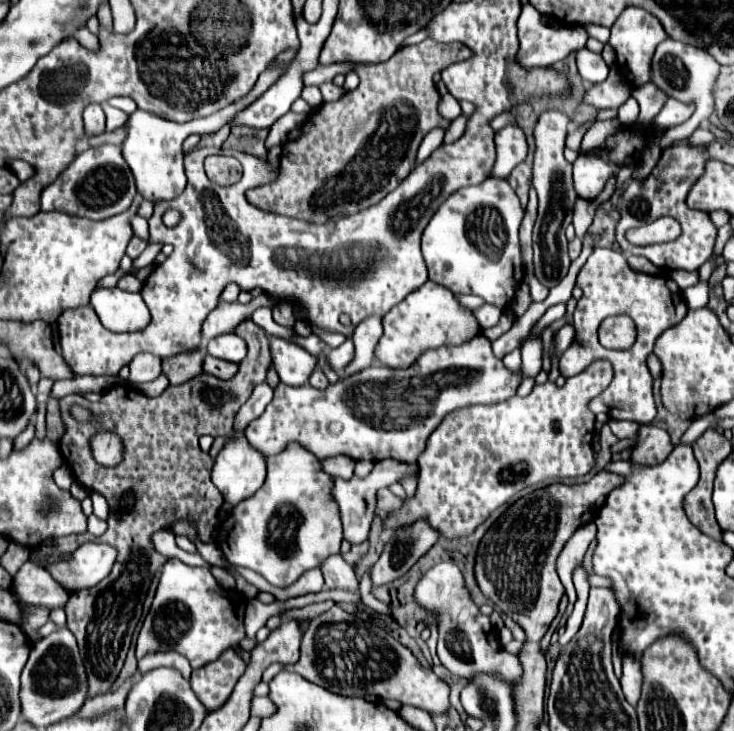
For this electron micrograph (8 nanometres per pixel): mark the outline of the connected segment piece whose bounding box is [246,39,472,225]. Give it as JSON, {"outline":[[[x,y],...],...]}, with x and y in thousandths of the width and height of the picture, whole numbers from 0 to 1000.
{"outline":[[[580,53],[569,62],[545,67],[542,73],[537,73],[537,78],[531,78],[523,86],[490,92],[485,97],[490,103],[490,116],[482,124],[469,127],[455,141],[439,141],[411,168],[409,187],[390,193],[384,198],[381,237],[376,248],[371,248],[368,253],[338,259],[335,272],[360,289],[368,289],[376,294],[392,294],[431,308],[439,308],[450,300],[482,294],[515,278],[531,261],[537,261],[542,250],[553,245],[556,237],[564,231],[567,207],[578,185],[591,174],[610,176],[613,171],[613,166],[602,163],[597,155],[599,130],[589,111],[591,100],[640,78],[643,78],[643,70],[629,59],[602,62],[602,59],[591,59],[589,53]]]}

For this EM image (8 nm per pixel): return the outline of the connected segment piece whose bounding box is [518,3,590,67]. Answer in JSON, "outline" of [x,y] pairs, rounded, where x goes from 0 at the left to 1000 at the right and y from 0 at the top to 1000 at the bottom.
{"outline":[[[719,4],[711,10],[711,21],[708,21],[708,70],[706,70],[706,86],[711,92],[744,92],[744,89],[755,89],[757,83],[771,81],[777,73],[785,73],[790,67],[798,64],[801,56],[801,42],[798,37],[787,37],[787,34],[766,34],[760,40],[747,37],[741,31],[736,31],[736,18]]]}

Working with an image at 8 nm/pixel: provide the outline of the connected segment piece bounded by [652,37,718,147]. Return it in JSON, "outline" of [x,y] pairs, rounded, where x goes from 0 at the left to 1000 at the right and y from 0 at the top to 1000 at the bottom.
{"outline":[[[913,51],[896,62],[894,75],[891,75],[891,89],[888,89],[888,114],[894,114],[910,133],[948,144],[948,152],[937,166],[932,166],[924,174],[916,174],[913,179],[905,182],[899,201],[913,201],[916,193],[929,190],[929,187],[940,187],[948,174],[962,171],[965,160],[973,152],[970,122],[973,122],[975,105],[978,105],[978,86],[967,75],[962,75],[962,70],[956,70],[946,62],[935,62],[929,56],[918,56]]]}

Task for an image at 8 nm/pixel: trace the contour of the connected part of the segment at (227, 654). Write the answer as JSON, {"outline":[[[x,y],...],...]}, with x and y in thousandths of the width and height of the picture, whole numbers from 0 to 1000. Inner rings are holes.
{"outline":[[[311,885],[292,907],[264,915],[259,926],[259,937],[267,953],[283,967],[283,973],[292,973],[311,959],[332,915],[335,915],[332,902],[324,896],[319,885]]]}

